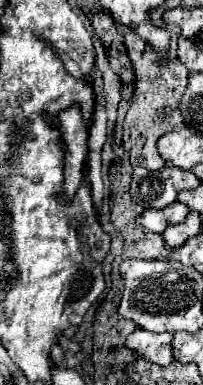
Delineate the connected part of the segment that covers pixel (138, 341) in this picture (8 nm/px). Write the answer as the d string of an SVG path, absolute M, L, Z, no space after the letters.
M136 329L128 335L126 347L136 351L142 359L148 359L158 365L168 365L174 361L172 333L148 333L144 329Z

